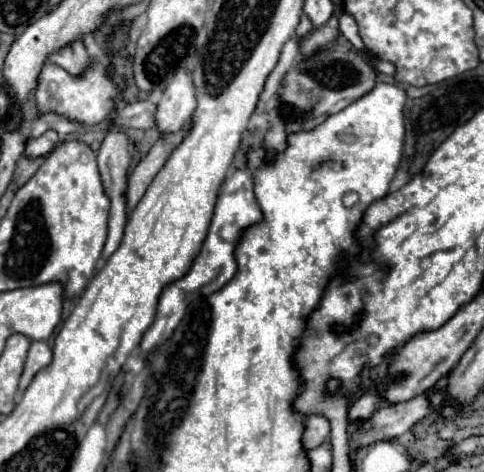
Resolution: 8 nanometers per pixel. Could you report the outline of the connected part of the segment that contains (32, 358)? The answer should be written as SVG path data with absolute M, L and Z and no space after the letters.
M34 340L34 342L30 344L30 350L28 350L28 358L26 358L26 364L24 364L24 374L22 374L22 378L20 378L20 388L18 388L18 392L24 392L26 386L32 382L34 374L36 374L40 368L48 366L50 362L52 362L52 350L50 350L50 346L48 346L44 340Z

